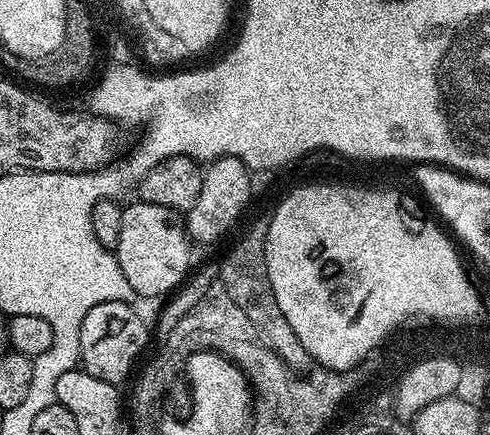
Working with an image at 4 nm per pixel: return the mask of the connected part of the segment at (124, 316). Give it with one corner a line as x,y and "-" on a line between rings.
108,302
88,312
80,328
80,366
105,382
122,384
130,374
138,353
146,346
146,322
133,310
133,305

